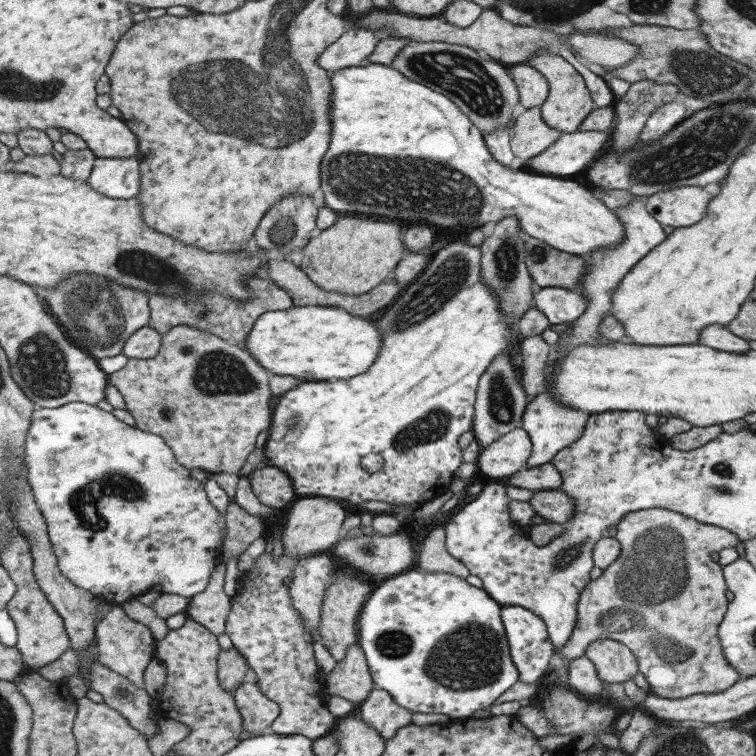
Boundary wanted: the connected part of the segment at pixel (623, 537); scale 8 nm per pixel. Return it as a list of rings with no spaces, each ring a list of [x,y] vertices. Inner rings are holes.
[[[648,508],[645,511],[629,512],[625,516],[621,516],[616,524],[614,537],[620,544],[620,553],[617,558],[601,571],[599,577],[595,580],[590,580],[585,586],[583,592],[580,593],[576,604],[576,621],[567,642],[559,649],[559,656],[563,656],[568,661],[569,659],[577,658],[584,654],[586,646],[593,643],[597,639],[616,640],[634,653],[635,660],[638,663],[638,672],[642,673],[649,685],[649,692],[657,697],[679,699],[693,694],[723,692],[727,690],[731,684],[735,684],[739,680],[739,674],[725,662],[723,658],[722,648],[718,637],[718,626],[720,620],[725,614],[728,602],[725,597],[726,587],[723,575],[722,566],[709,557],[711,552],[719,552],[723,548],[731,548],[737,546],[740,541],[737,536],[731,534],[728,530],[716,528],[711,524],[699,524],[697,521],[683,517],[677,512],[670,512],[664,508]]]

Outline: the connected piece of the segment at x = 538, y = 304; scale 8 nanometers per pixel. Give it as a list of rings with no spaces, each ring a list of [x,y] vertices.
[[[545,287],[533,293],[532,298],[535,309],[556,328],[566,326],[587,308],[587,301],[579,290]]]

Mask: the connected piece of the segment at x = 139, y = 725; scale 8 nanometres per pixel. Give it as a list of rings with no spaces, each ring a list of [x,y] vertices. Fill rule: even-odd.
[[[97,660],[90,664],[86,680],[90,689],[102,696],[103,704],[115,709],[146,741],[156,734],[159,729],[157,722],[149,718],[152,698],[144,689],[137,688],[124,676],[109,670]]]

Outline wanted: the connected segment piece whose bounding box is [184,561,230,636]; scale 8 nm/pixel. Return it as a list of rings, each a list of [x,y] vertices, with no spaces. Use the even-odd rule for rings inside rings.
[[[222,561],[214,566],[205,588],[189,598],[184,614],[202,624],[215,636],[224,632],[224,623],[230,609],[230,598],[223,593],[225,565]]]

